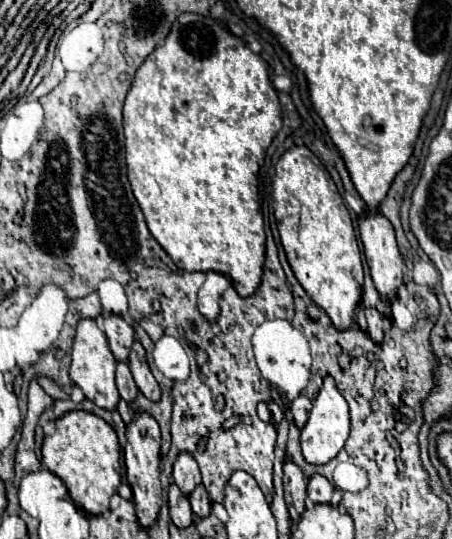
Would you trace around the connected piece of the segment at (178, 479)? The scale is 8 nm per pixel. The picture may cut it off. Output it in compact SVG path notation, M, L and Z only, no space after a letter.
M179 453L175 463L173 463L173 481L181 487L185 495L189 495L199 483L201 483L201 473L197 461L191 457L191 453Z

